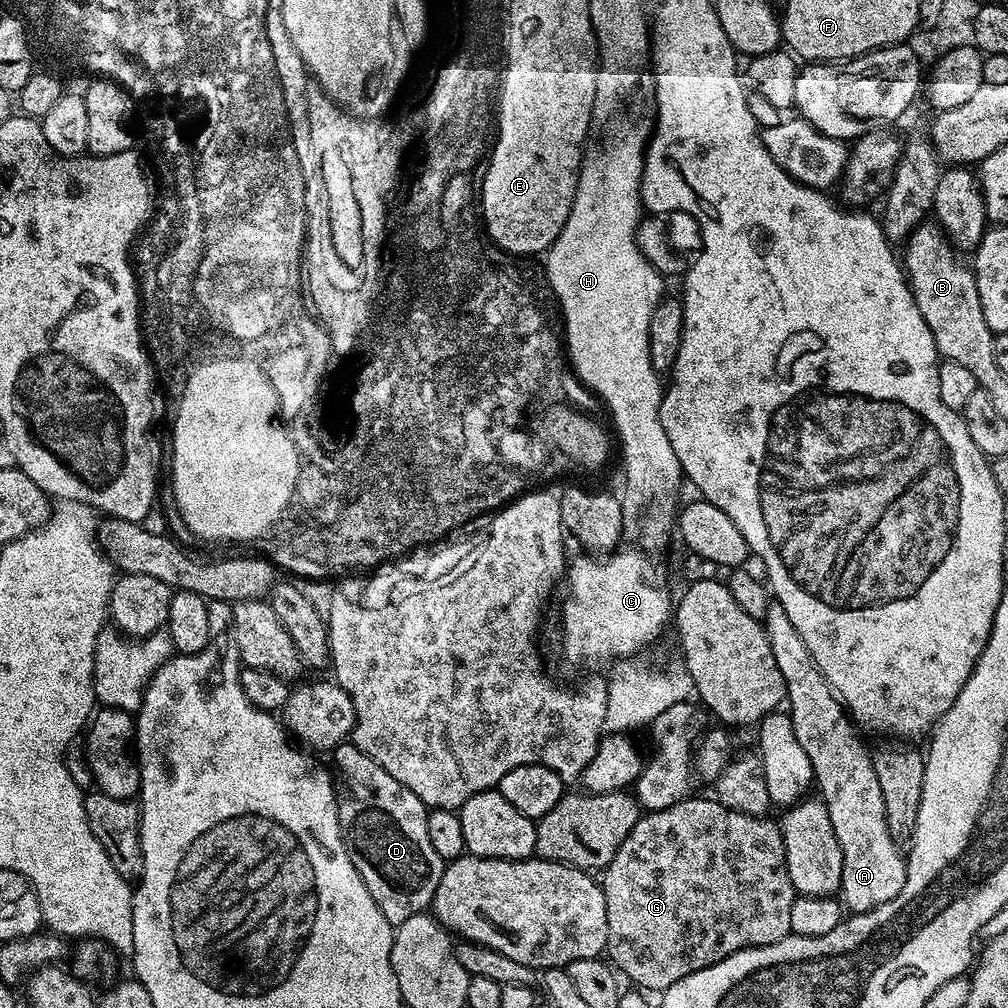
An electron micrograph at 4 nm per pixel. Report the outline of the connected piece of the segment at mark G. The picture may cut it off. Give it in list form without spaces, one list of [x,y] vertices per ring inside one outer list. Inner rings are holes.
[[[685,798],[666,810],[658,810],[641,815],[640,821],[630,830],[630,834],[618,846],[614,858],[602,872],[602,887],[606,898],[606,922],[608,923],[607,959],[625,981],[633,980],[635,987],[649,993],[662,994],[674,982],[682,982],[690,974],[698,970],[706,970],[743,948],[770,946],[779,940],[785,940],[792,931],[790,926],[790,906],[794,906],[798,893],[790,882],[790,874],[786,870],[786,846],[784,833],[779,823],[772,818],[742,814],[738,810],[730,810],[722,806],[715,798],[696,800]]]

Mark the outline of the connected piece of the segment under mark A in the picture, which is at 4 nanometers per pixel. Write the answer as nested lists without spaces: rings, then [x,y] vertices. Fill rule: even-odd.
[[[775,602],[769,603],[766,618],[762,622],[764,633],[770,642],[770,651],[774,654],[774,662],[778,662],[778,670],[782,670],[782,678],[786,682],[786,704],[790,709],[794,738],[802,750],[806,750],[806,758],[810,758],[814,788],[819,799],[828,805],[830,822],[834,826],[834,834],[838,834],[838,846],[842,846],[842,882],[839,895],[842,904],[849,913],[869,912],[882,902],[890,902],[902,890],[906,882],[905,853],[901,845],[890,838],[890,830],[886,826],[886,805],[882,803],[882,786],[878,786],[878,774],[874,774],[872,752],[856,737],[857,729],[850,719],[839,696],[833,692],[828,679],[818,670],[810,650],[806,650],[806,642],[802,642],[802,634],[794,630],[794,622],[790,622],[786,610]]]

